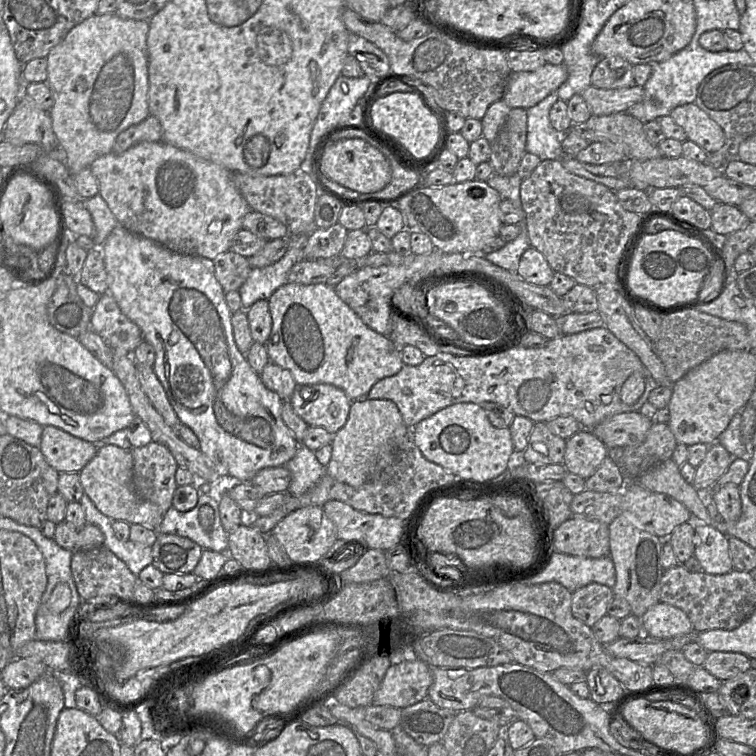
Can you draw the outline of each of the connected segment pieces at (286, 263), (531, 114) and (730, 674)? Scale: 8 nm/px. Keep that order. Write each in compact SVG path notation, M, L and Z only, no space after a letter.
M289 235L288 249L280 260L265 267L251 269L246 281L238 290L244 310L259 300L268 300L279 287L288 283L291 268L303 260L302 249L308 236Z
M556 91L550 93L535 106L528 108L527 136L525 150L540 158L540 160L556 160L563 157L561 135L550 124L549 112L558 101Z
M709 652L703 668L711 675L726 681L746 672L751 668L750 658L737 652Z

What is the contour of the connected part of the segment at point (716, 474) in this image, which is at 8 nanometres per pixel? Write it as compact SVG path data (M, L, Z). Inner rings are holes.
M718 442L709 445L704 460L696 468L692 485L698 491L706 490L726 472L736 458L737 457L732 456L728 450Z

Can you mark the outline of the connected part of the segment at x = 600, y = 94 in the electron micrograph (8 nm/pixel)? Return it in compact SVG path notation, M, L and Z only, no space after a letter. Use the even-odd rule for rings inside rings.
M590 85L581 93L591 114L602 116L625 112L644 99L643 87L633 85L621 89L599 89Z

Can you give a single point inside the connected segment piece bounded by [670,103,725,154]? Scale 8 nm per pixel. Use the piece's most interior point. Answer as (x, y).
(700, 128)

